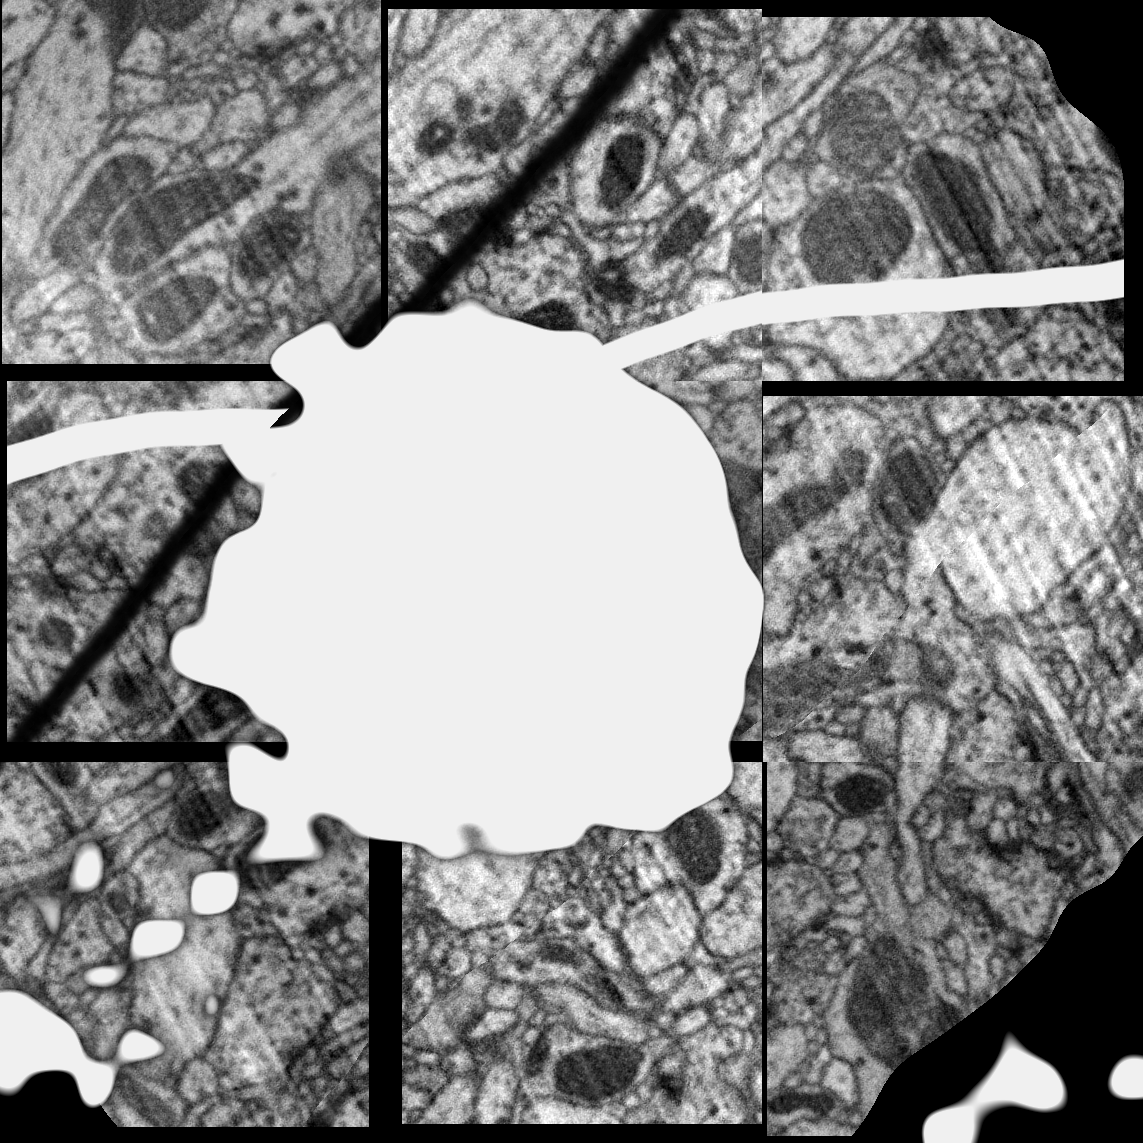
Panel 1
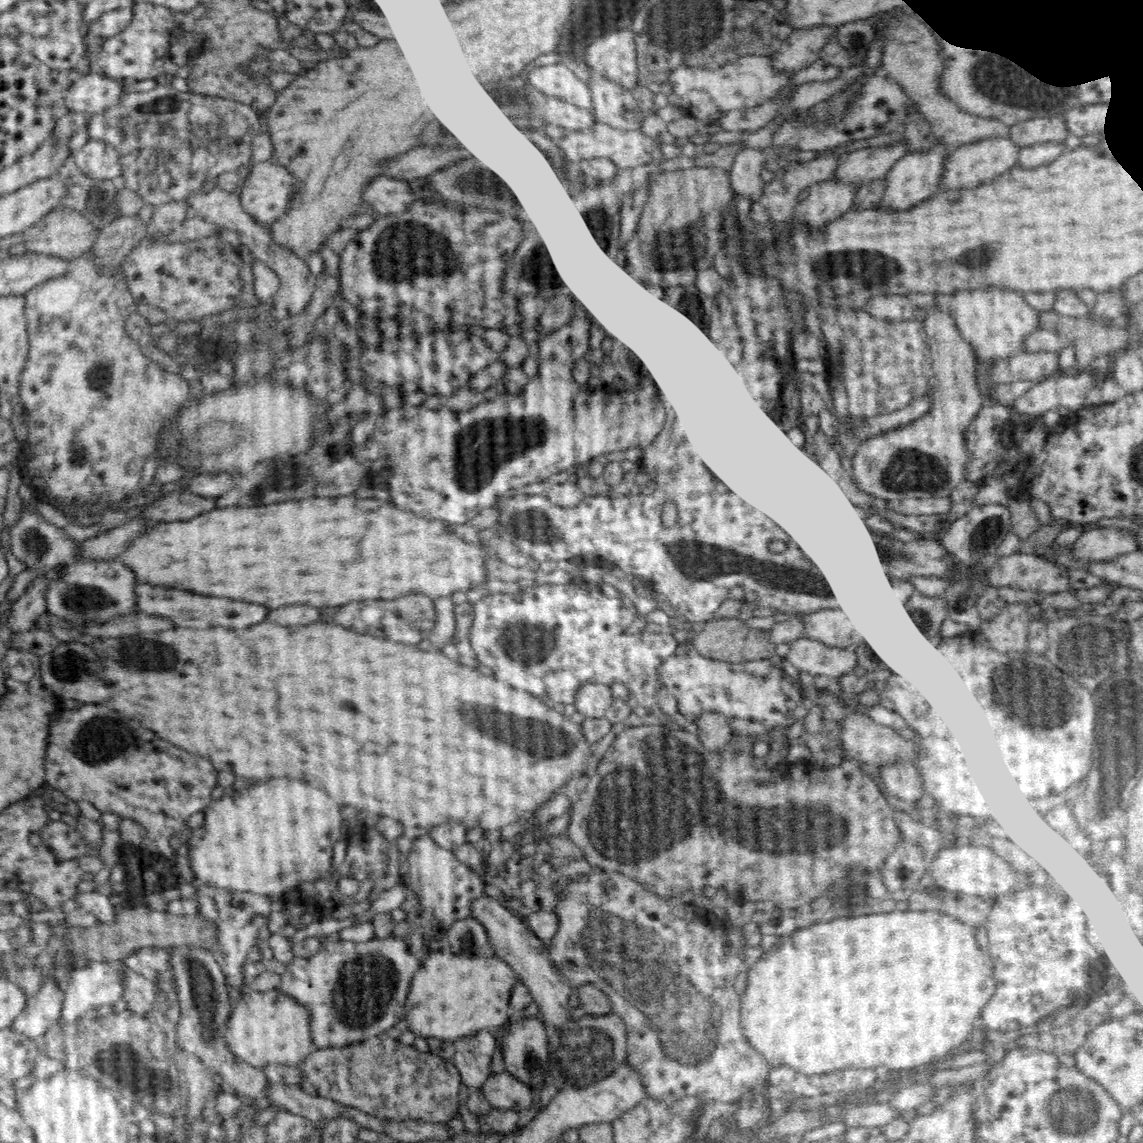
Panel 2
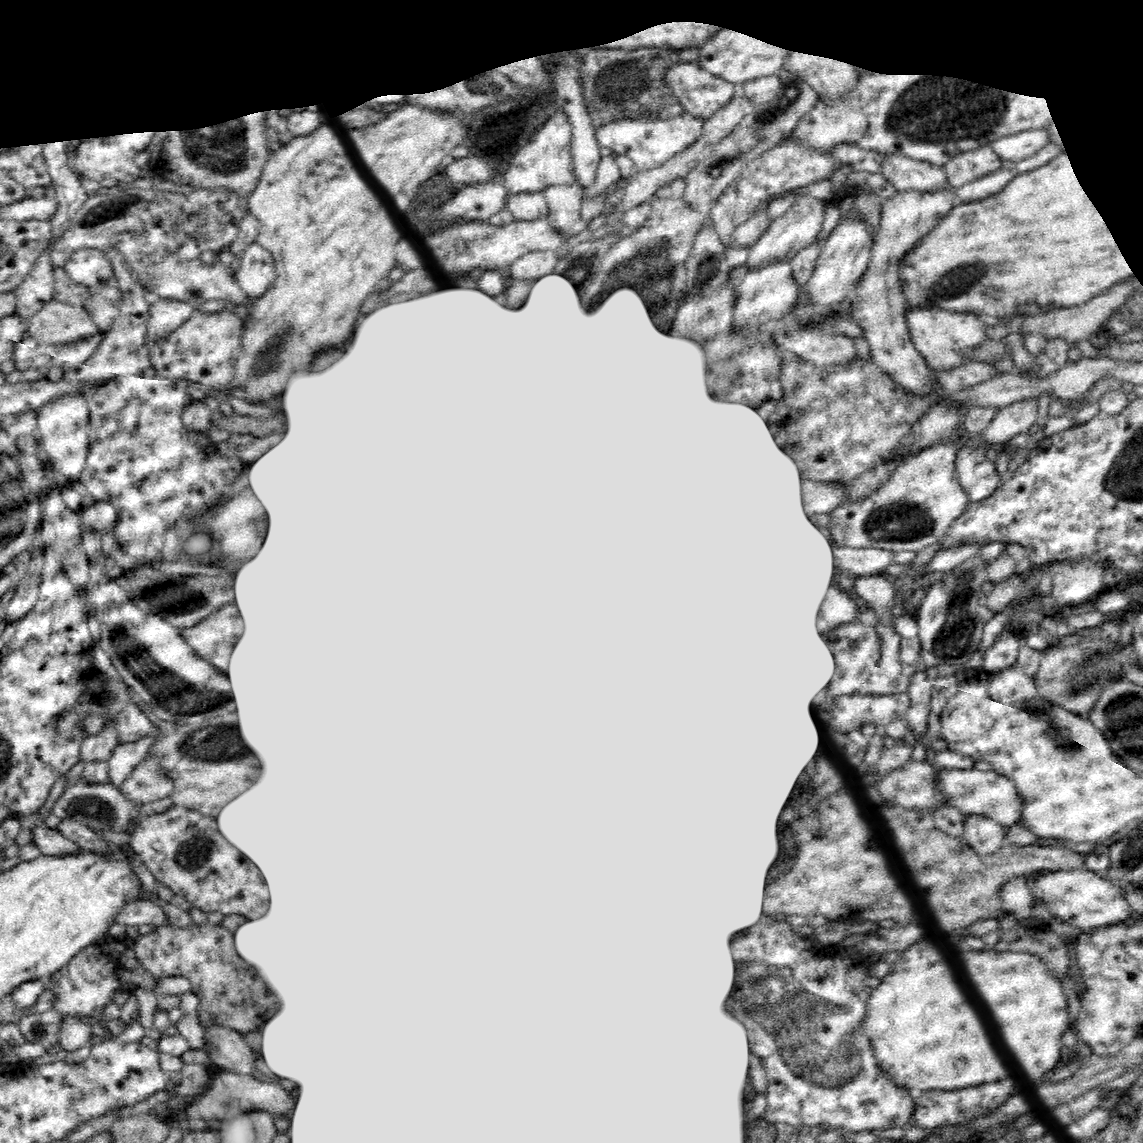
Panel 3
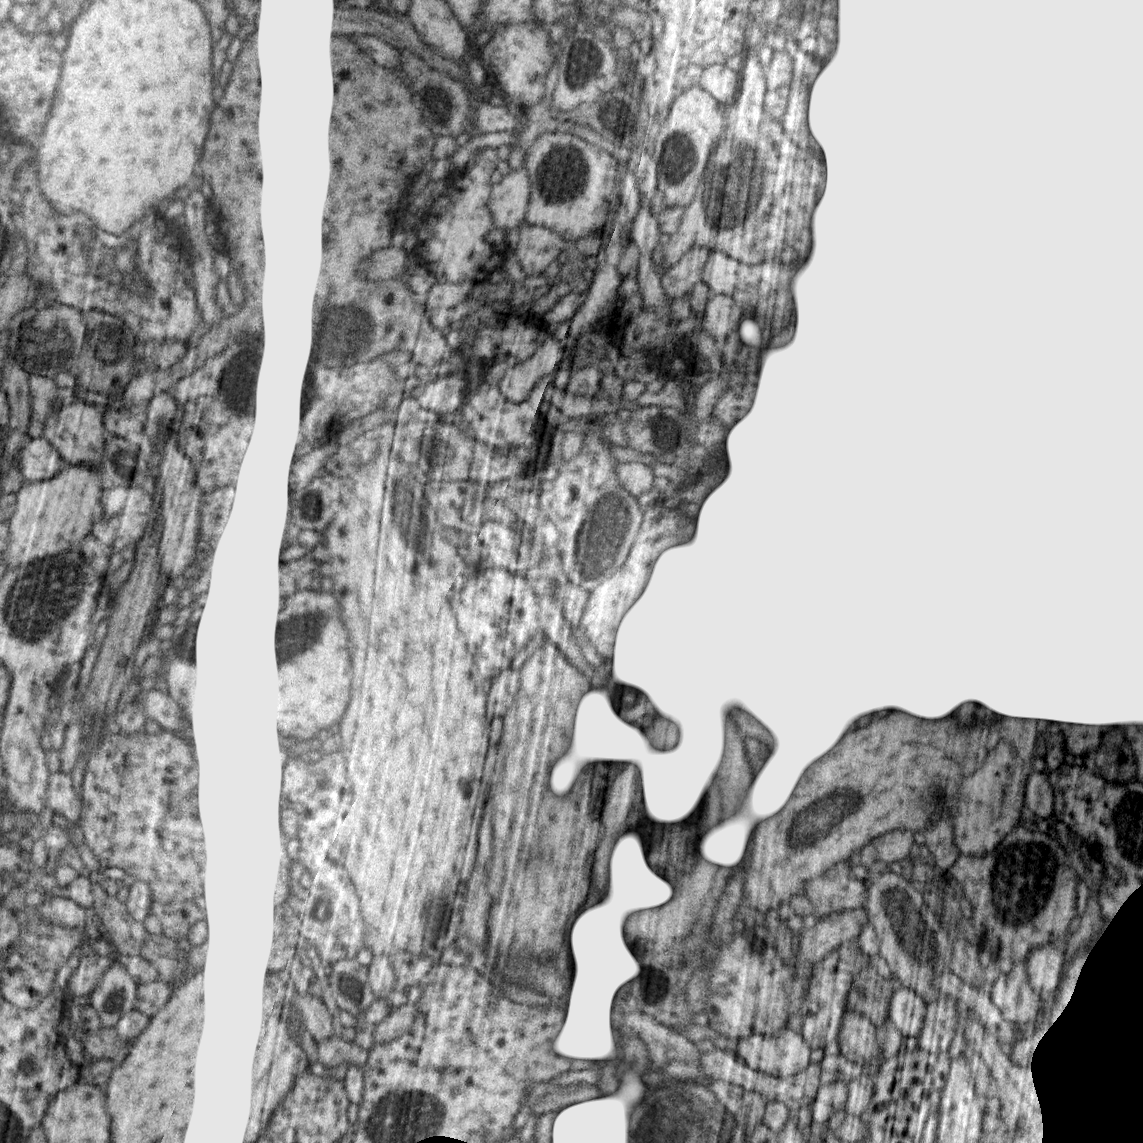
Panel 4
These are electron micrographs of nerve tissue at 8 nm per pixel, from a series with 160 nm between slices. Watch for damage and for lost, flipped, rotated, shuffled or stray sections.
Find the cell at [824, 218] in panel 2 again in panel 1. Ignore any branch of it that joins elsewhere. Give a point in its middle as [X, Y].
[421, 20]

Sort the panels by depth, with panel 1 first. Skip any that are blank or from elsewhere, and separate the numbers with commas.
1, 2, 3, 4

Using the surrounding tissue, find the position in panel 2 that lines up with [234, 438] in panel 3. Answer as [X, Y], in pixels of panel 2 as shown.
[163, 352]

